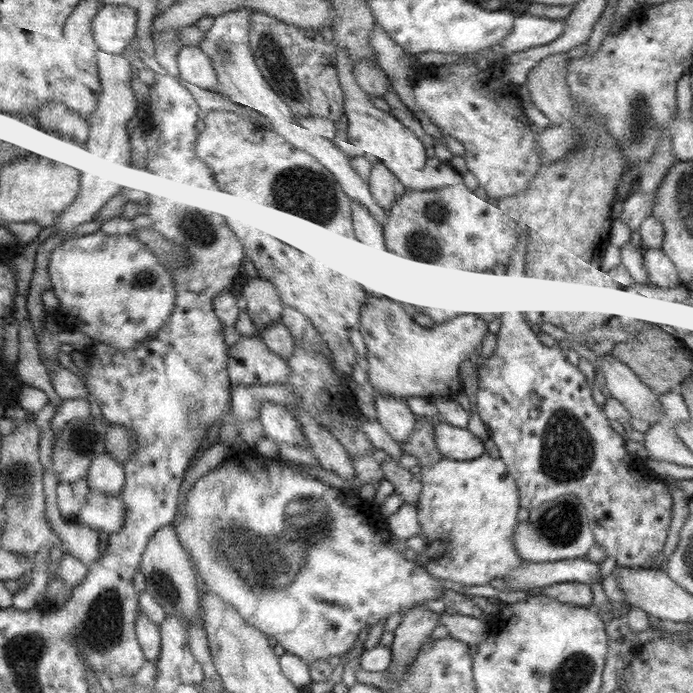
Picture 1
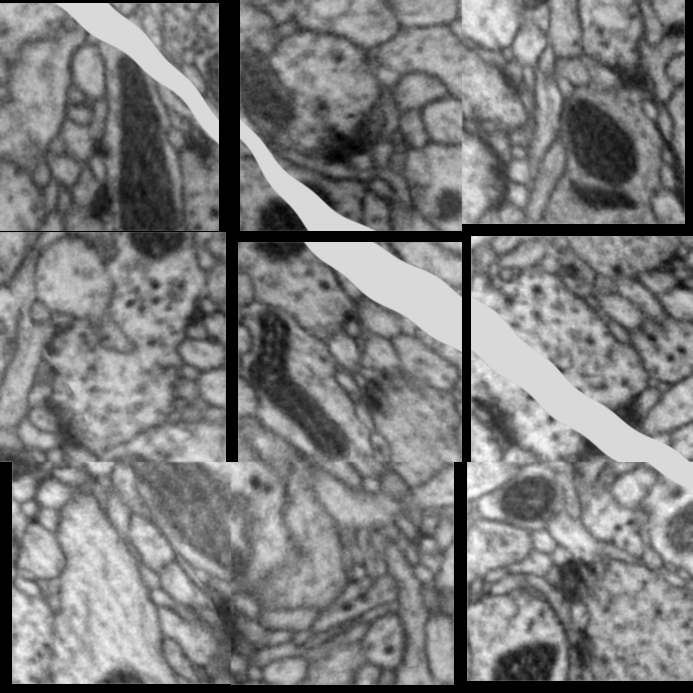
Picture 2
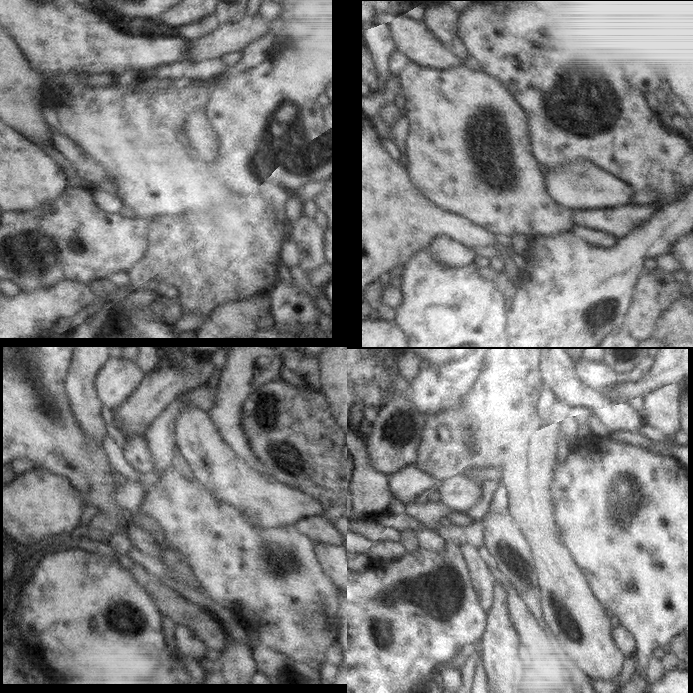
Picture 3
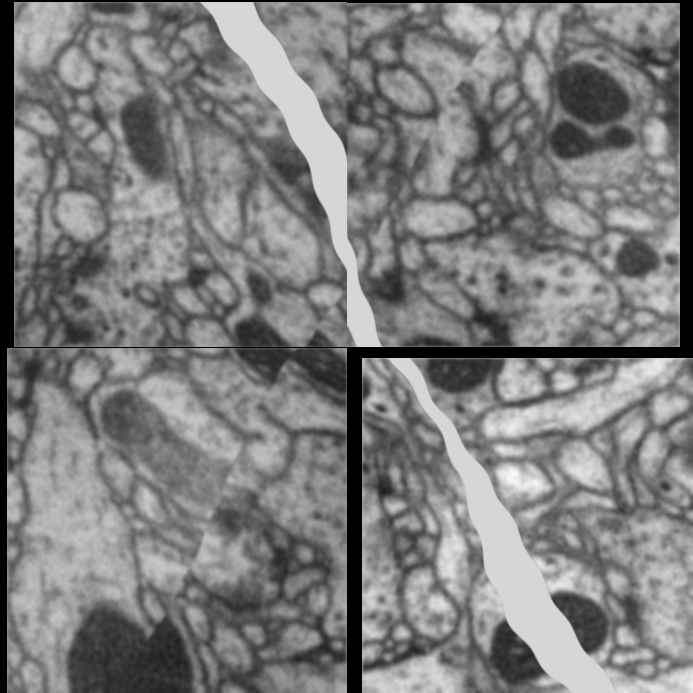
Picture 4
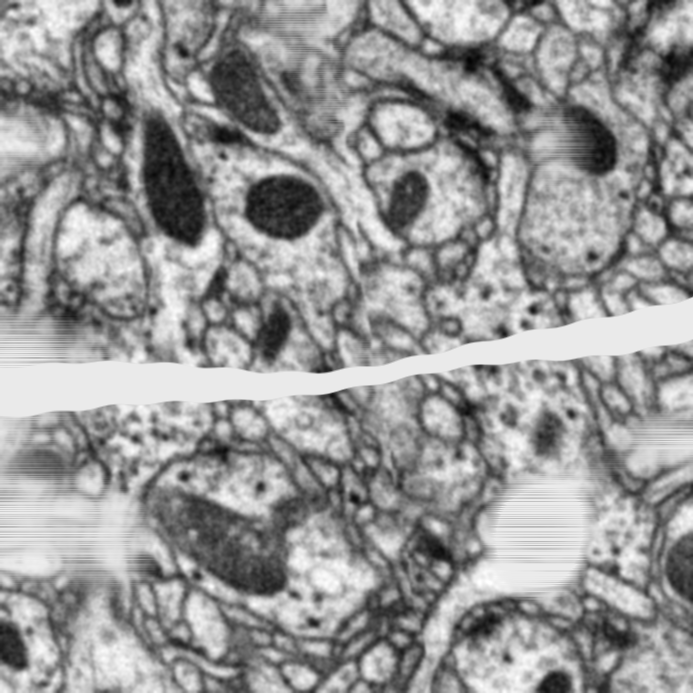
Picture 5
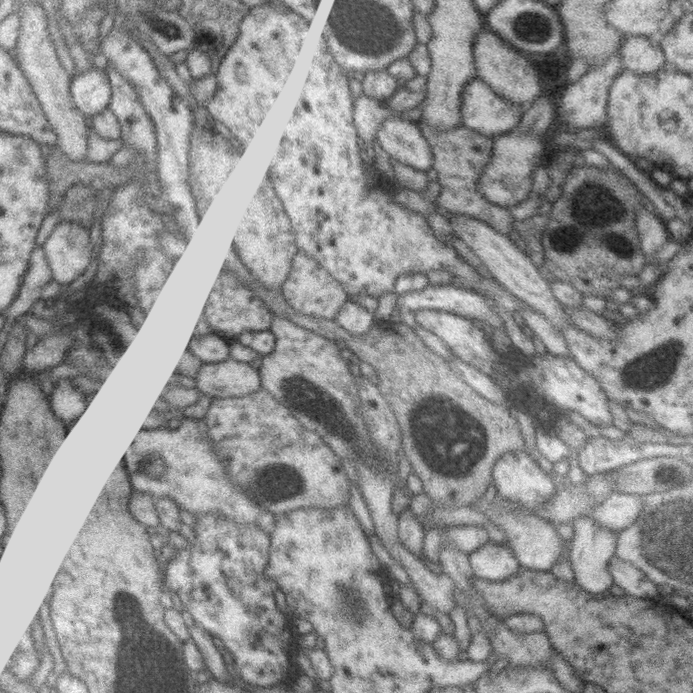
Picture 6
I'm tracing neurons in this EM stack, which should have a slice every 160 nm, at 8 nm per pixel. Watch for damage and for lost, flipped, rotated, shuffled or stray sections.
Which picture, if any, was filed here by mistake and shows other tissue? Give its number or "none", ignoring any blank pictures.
none

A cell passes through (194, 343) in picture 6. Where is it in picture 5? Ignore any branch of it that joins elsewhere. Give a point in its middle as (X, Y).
(232, 353)

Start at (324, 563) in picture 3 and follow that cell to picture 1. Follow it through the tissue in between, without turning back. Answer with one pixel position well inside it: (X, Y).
(370, 233)

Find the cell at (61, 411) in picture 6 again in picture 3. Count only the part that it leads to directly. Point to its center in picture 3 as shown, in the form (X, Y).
(407, 484)

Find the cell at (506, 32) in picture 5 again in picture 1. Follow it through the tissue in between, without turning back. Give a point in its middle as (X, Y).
(529, 31)

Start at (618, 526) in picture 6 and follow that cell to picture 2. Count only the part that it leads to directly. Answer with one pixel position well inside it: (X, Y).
(691, 441)

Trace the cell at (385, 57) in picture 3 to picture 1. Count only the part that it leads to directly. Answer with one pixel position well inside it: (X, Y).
(395, 415)

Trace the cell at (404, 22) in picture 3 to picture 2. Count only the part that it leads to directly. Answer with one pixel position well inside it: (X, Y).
(484, 451)

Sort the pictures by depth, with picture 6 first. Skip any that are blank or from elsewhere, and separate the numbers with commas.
6, 4, 2, 5, 1, 3

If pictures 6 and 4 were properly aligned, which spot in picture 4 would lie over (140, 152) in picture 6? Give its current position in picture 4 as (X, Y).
(127, 129)

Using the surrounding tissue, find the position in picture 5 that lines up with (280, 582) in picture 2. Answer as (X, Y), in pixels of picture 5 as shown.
(300, 594)

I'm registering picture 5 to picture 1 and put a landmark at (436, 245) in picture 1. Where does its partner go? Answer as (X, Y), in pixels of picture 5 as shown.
(416, 217)

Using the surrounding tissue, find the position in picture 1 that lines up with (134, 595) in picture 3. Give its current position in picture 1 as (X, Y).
(153, 258)

